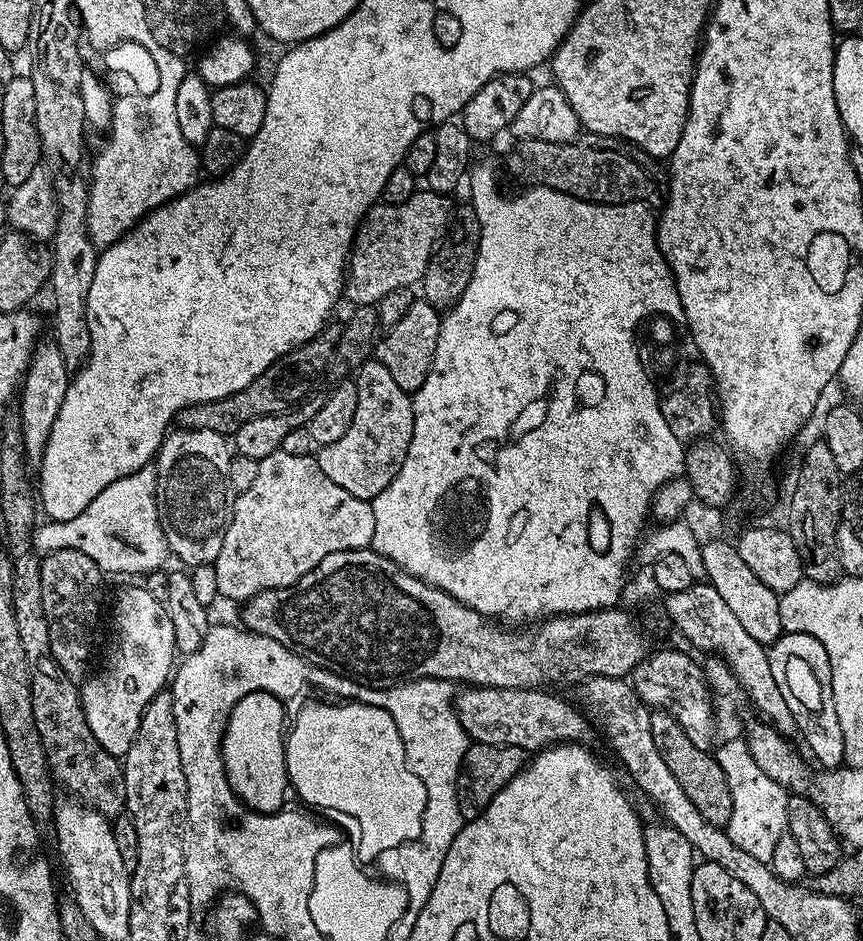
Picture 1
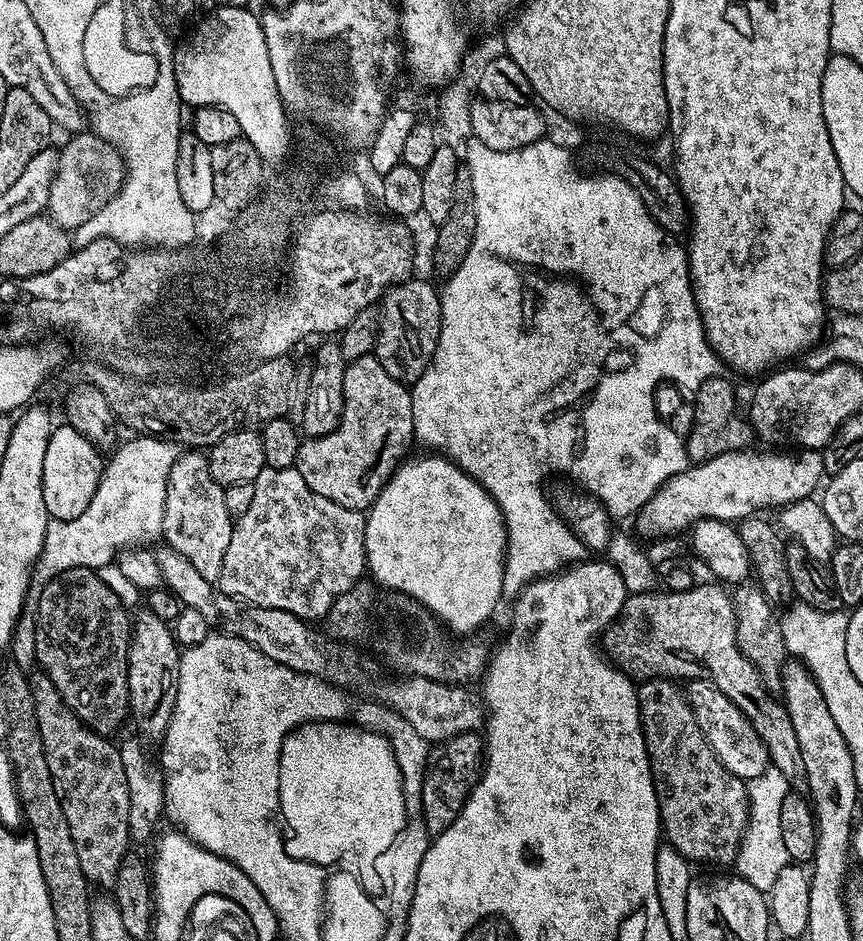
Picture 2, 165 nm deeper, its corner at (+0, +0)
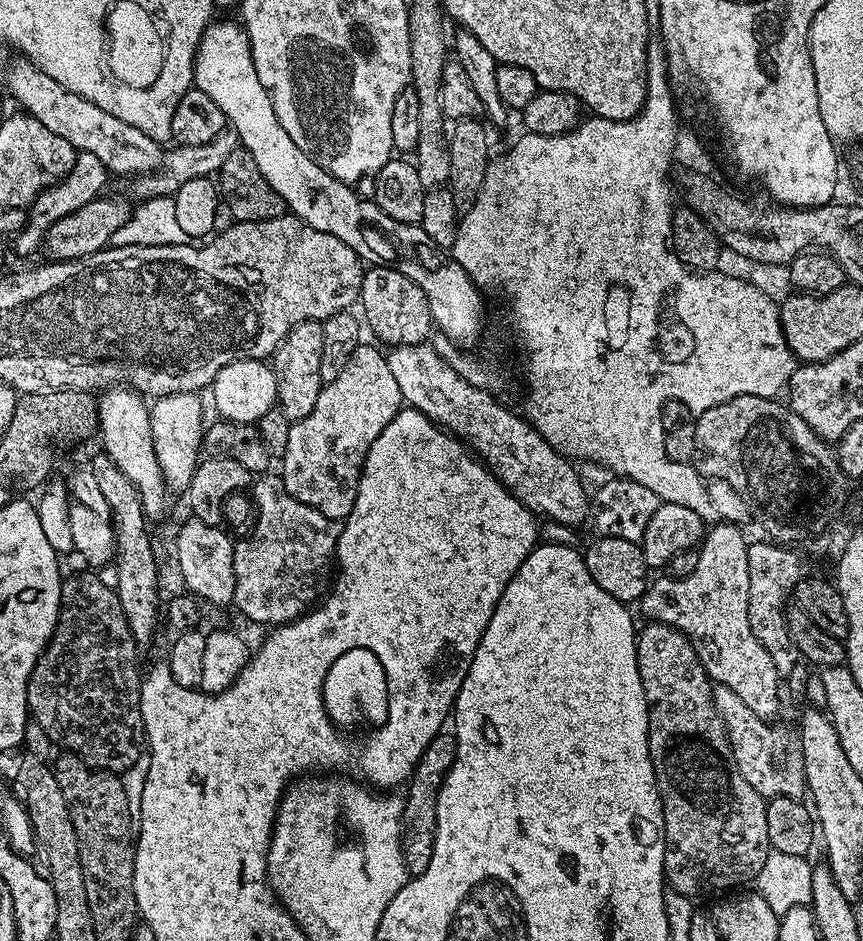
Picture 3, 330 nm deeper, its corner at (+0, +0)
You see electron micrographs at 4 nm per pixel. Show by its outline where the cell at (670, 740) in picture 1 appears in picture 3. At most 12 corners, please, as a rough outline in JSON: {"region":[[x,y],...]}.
{"region":[[676,628],[636,661],[664,811],[664,878],[755,881],[765,797],[734,762],[713,681]]}

